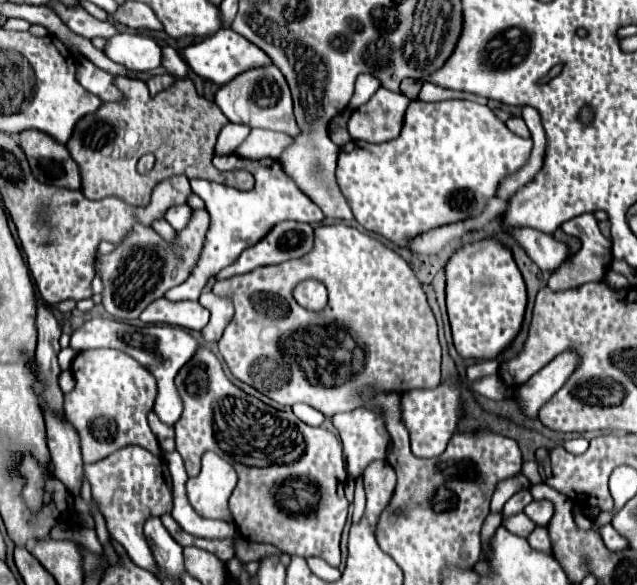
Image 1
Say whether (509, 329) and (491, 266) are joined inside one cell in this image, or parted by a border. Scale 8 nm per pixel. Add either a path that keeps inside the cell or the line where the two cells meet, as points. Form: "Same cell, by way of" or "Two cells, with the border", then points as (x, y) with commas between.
Same cell, by way of (506, 316), (500, 312)

